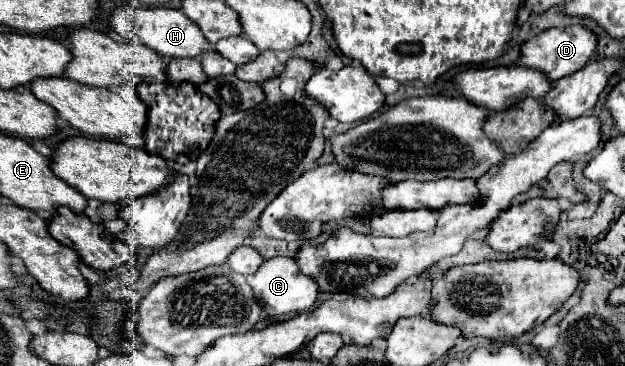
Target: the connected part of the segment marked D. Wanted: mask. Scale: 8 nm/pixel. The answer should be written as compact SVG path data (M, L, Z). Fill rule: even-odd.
M572 25L572 27L554 27L538 33L536 37L530 37L522 43L520 47L520 63L532 69L542 71L550 83L576 73L582 69L590 57L594 55L596 49L596 37L582 25Z

